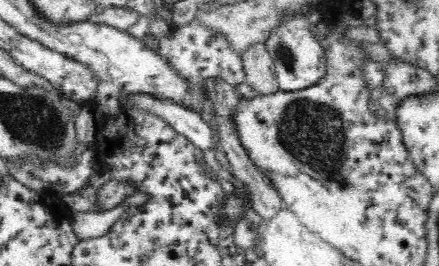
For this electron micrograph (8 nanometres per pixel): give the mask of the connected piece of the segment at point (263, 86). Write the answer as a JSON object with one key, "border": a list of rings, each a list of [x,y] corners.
{"border":[[[262,43],[250,46],[241,55],[244,82],[243,91],[250,95],[267,96],[279,92],[275,65]]]}

